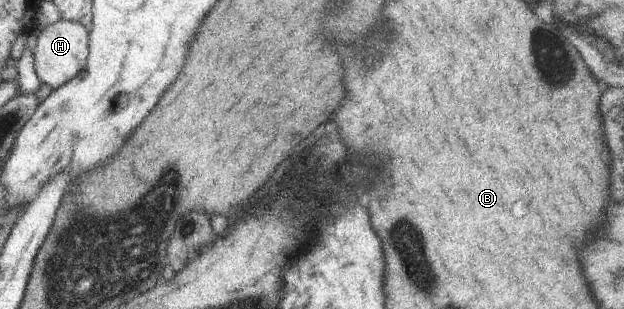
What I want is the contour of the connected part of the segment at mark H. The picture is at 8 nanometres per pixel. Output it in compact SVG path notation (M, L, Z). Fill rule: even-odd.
M61 18L37 34L34 57L37 74L43 83L55 90L86 70L90 58L90 31L84 24Z

